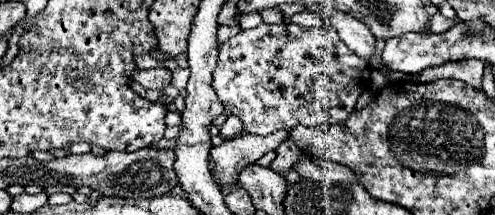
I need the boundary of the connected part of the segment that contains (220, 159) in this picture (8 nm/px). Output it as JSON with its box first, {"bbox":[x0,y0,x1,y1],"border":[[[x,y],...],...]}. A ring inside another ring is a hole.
{"bbox":[209,130,289,184],"border":[[[289,130],[273,132],[267,136],[243,134],[233,140],[225,140],[221,146],[213,146],[209,152],[209,158],[215,162],[213,180],[217,184],[235,184],[237,174],[247,164],[253,164],[269,150],[277,150],[287,138]]]}

